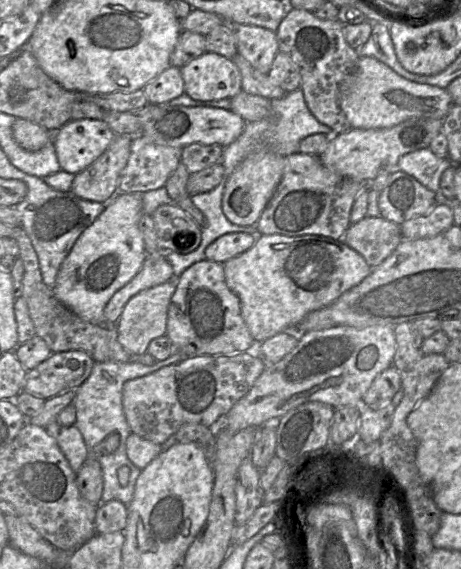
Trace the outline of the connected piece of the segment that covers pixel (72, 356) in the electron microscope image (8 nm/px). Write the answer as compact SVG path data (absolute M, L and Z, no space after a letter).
M81 350L51 353L51 355L26 374L23 391L39 396L45 400L56 395L76 390L89 377L95 361Z

